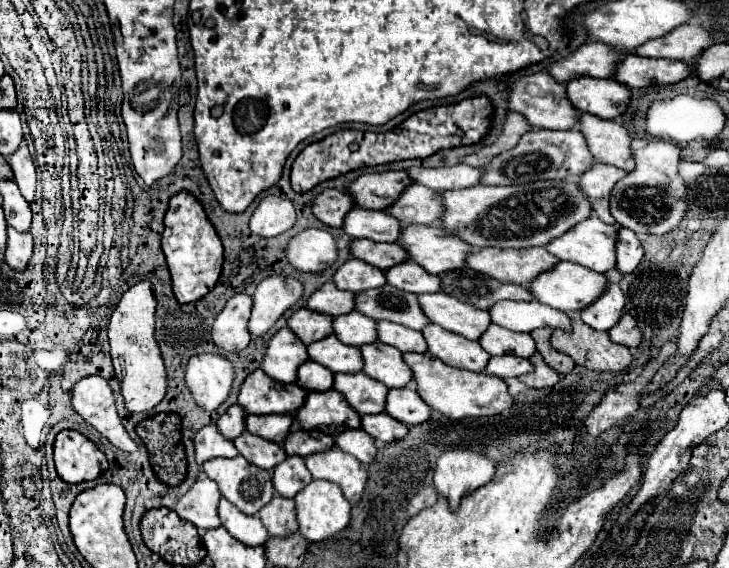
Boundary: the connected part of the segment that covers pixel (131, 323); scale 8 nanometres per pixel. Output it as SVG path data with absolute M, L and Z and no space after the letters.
M142 280L134 284L128 292L124 292L122 304L116 306L110 318L110 330L108 330L110 354L112 354L116 378L122 384L126 408L130 412L152 410L156 404L162 402L168 390L166 366L158 342L154 338L154 326L156 326L154 314L156 314L156 298L152 292L152 284L148 280Z

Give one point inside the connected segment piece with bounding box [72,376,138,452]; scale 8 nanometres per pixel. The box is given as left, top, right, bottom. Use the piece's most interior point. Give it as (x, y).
(92, 398)

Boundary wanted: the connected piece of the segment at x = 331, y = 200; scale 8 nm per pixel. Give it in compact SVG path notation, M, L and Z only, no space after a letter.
M324 190L314 200L314 216L326 226L342 228L344 216L354 208L354 198L346 190Z

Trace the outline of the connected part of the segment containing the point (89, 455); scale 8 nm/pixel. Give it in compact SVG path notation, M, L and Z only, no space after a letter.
M62 430L56 436L54 462L58 476L68 484L96 480L108 470L108 460L98 446L76 430Z

